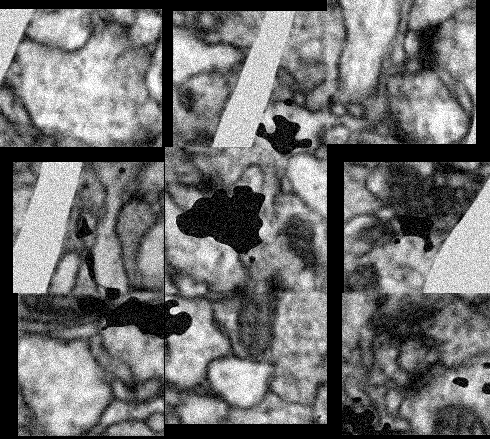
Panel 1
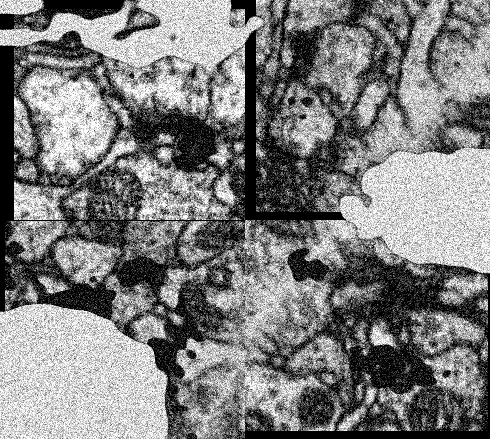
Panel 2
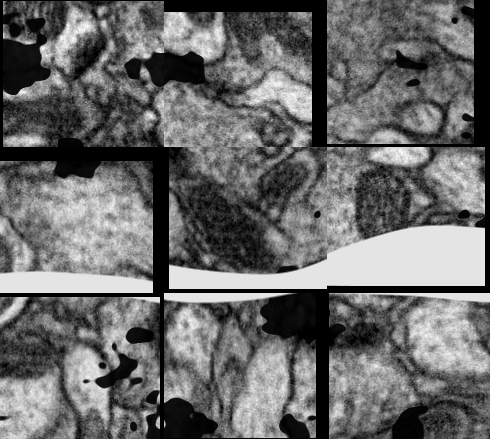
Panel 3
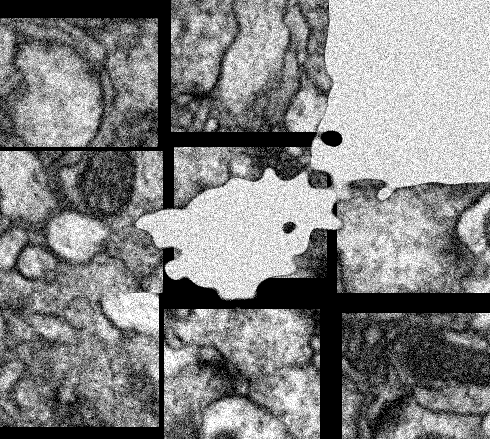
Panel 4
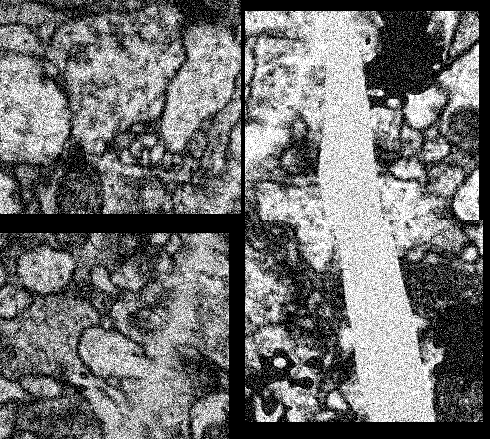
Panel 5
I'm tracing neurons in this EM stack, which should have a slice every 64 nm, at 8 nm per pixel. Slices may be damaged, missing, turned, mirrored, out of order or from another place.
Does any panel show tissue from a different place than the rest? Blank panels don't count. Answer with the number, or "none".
none

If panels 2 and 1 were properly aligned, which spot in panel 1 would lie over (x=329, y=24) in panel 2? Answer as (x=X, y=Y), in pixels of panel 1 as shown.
(x=451, y=16)

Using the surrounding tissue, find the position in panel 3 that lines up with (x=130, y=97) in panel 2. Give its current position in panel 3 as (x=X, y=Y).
(x=383, y=363)

